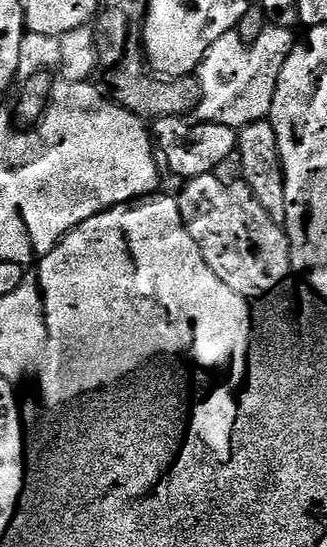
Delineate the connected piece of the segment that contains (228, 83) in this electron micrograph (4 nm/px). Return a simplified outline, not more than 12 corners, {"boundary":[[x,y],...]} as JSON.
{"boundary":[[268,26],[223,33],[195,72],[204,122],[268,119],[295,42]]}

